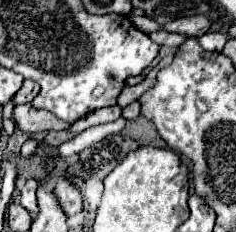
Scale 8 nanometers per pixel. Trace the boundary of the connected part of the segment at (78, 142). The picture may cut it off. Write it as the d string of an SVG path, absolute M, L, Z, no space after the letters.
M120 117L118 121L104 123L104 125L98 125L98 127L90 127L90 129L86 129L86 131L78 133L72 141L62 143L62 145L60 145L60 155L66 159L66 157L70 157L70 155L74 155L74 153L80 153L82 149L86 149L86 147L102 141L104 137L110 137L110 135L114 135L114 133L120 133L122 127L124 127L124 123L126 123L126 119Z

